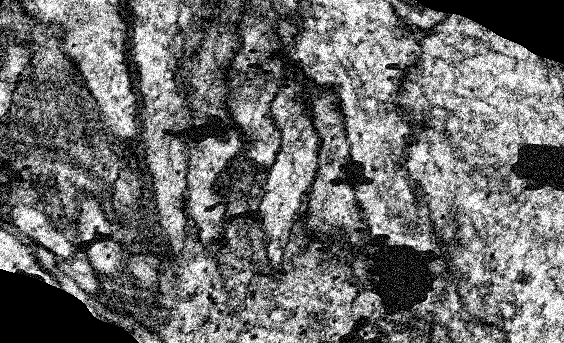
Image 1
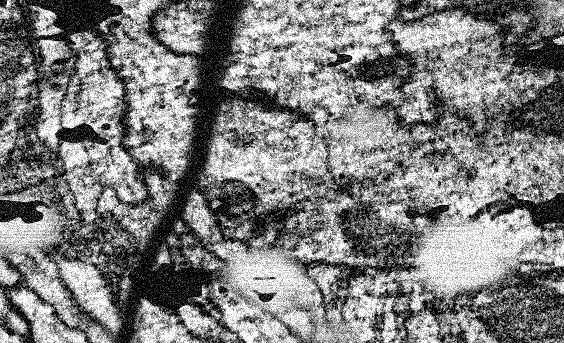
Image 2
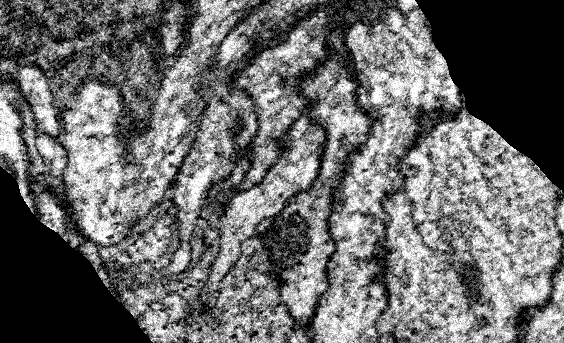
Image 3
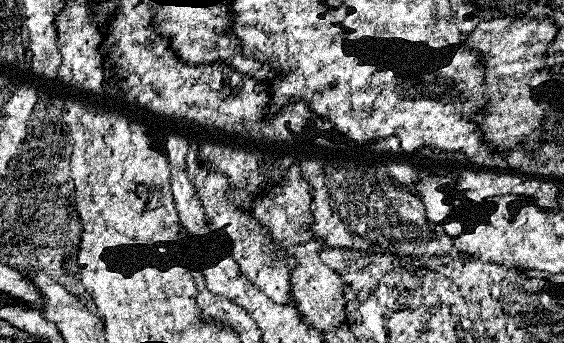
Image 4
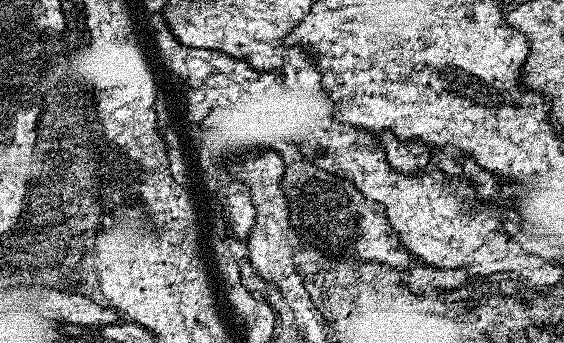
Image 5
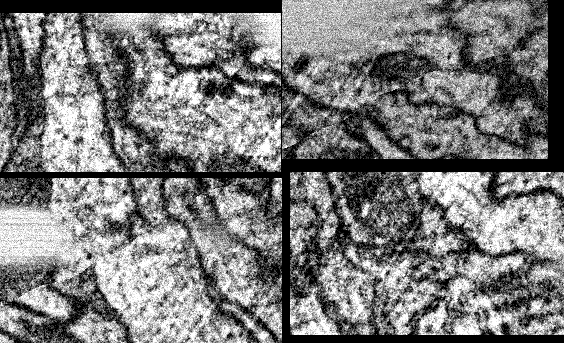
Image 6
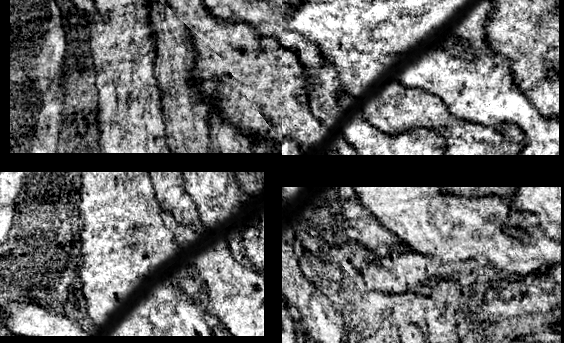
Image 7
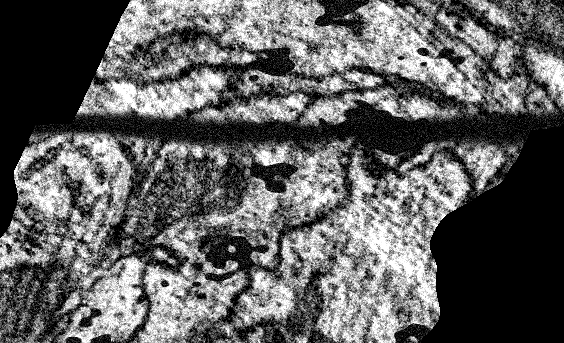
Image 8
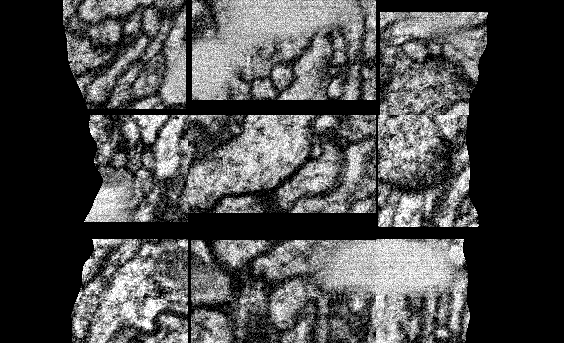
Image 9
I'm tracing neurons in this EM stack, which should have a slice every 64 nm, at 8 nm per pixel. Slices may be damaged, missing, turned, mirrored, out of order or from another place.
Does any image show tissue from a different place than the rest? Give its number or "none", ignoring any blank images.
9

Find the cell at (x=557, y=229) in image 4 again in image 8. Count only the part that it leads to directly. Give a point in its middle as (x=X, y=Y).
(x=112, y=310)

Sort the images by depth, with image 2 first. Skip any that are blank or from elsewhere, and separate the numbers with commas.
2, 8, 4, 6, 7, 5, 3, 1

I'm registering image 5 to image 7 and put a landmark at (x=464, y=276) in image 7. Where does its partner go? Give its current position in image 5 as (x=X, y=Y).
(x=485, y=290)

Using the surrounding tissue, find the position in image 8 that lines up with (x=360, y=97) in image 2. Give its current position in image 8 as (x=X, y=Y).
(x=295, y=271)

